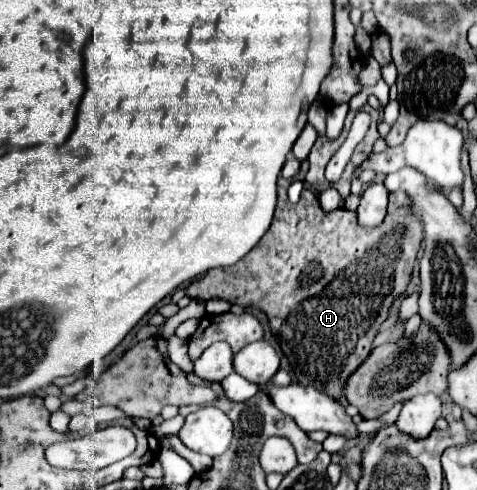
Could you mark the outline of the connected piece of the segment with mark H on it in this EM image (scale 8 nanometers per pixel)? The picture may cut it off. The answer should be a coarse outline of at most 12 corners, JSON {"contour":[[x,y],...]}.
{"contour":[[279,179],[273,223],[187,287],[255,305],[339,397],[411,279],[403,191],[365,229]]}

